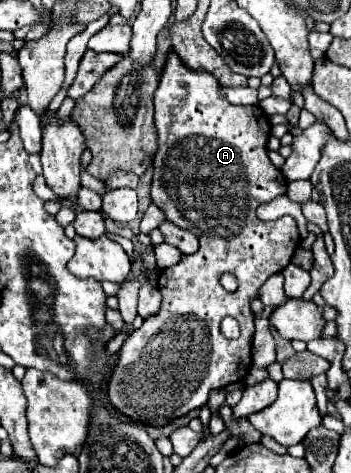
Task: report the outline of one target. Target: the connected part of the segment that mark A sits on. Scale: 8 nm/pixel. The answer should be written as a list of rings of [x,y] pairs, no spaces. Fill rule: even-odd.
[[[173,52],[165,62],[161,82],[155,92],[155,126],[159,132],[159,150],[153,160],[153,204],[165,212],[169,222],[197,232],[201,248],[195,254],[183,256],[177,266],[161,270],[161,312],[153,320],[145,320],[143,326],[125,340],[107,384],[109,404],[123,416],[145,426],[165,426],[171,420],[205,406],[211,390],[225,388],[247,376],[253,366],[251,348],[255,334],[249,300],[259,294],[259,288],[269,276],[281,272],[291,262],[301,242],[297,222],[291,216],[281,216],[273,222],[263,222],[255,216],[257,206],[287,192],[285,176],[267,156],[271,124],[259,106],[235,106],[227,102],[215,76],[183,68],[181,60]],[[223,272],[237,276],[237,292],[227,292],[219,284],[219,276]],[[225,316],[233,316],[241,326],[241,336],[237,340],[229,340],[221,334],[219,326]]]

